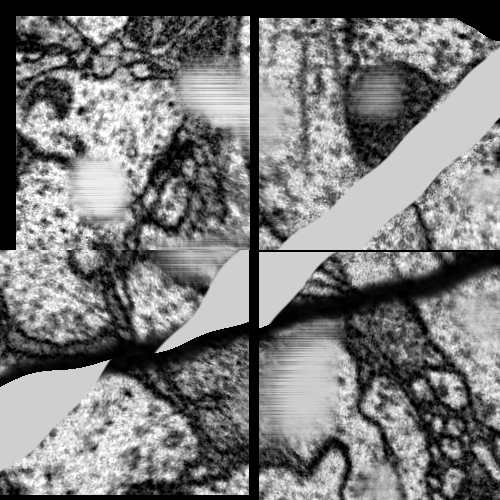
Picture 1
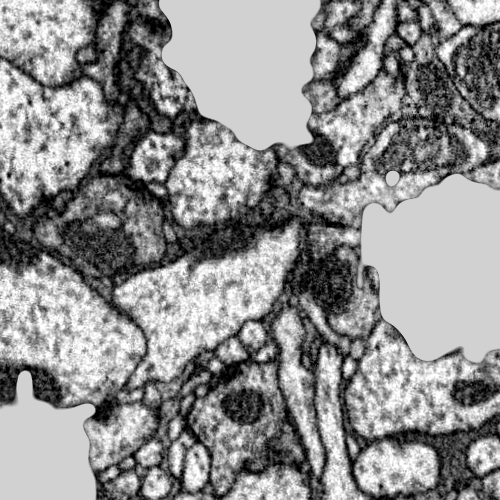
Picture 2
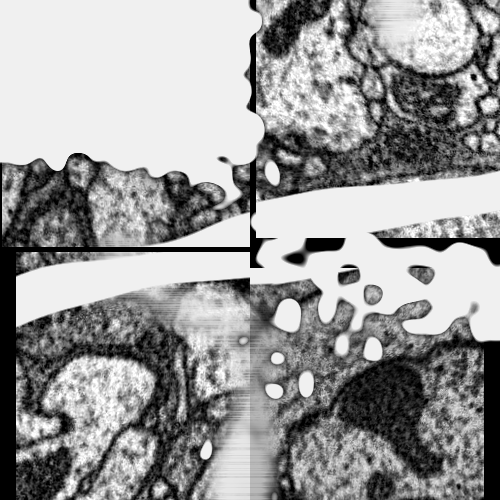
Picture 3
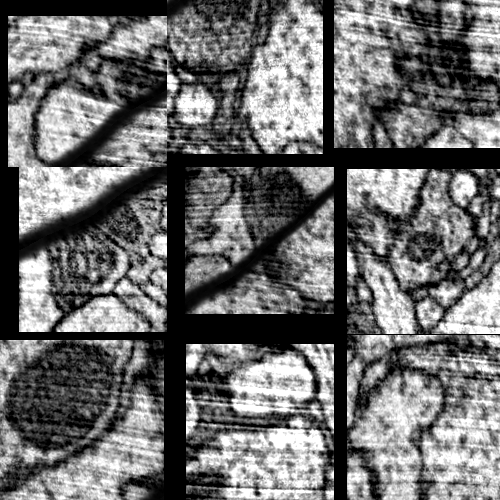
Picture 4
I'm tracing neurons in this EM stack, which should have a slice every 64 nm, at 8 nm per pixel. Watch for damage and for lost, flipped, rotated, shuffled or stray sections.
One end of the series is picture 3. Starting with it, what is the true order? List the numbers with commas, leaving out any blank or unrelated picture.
3, 1, 4, 2

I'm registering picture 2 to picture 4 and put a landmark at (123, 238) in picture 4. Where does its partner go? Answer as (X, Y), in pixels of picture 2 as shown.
(435, 73)

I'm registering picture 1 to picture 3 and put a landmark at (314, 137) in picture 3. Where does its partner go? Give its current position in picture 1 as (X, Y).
(166, 140)

